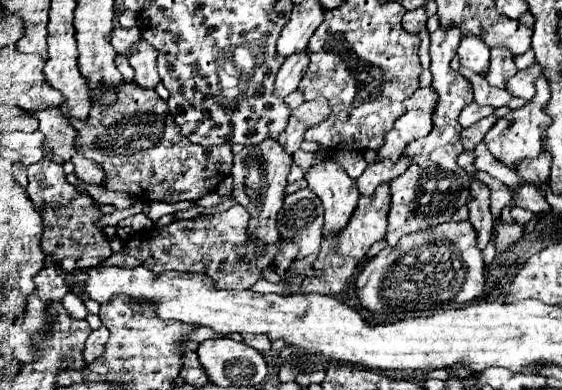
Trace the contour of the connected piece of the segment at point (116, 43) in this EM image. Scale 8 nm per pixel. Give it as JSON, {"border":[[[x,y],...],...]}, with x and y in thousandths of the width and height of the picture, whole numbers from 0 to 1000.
{"border":[[[205,69],[201,85],[198,85],[198,115],[208,136],[219,136],[219,141],[230,141],[233,131],[233,110],[240,105],[244,110],[244,95],[251,95],[251,79],[244,69],[237,74],[222,74],[222,69]]]}

